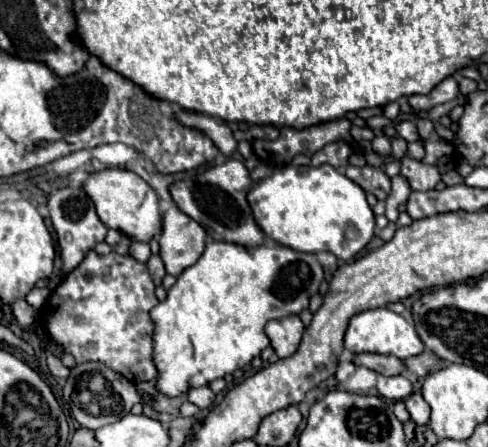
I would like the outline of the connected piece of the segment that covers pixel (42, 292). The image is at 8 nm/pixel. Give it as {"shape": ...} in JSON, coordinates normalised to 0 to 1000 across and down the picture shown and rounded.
{"shape":[[[74,642],[74,647],[66,647],[61,655],[57,655],[57,664],[53,664],[53,673],[66,682],[66,687],[74,687],[74,691],[86,691],[90,687],[90,678],[98,673],[98,664],[102,664],[102,647],[98,642]]]}

